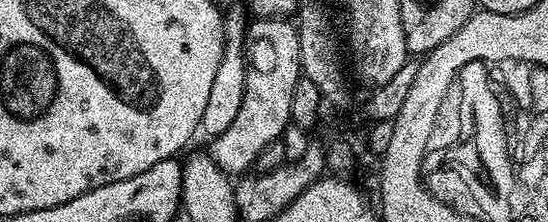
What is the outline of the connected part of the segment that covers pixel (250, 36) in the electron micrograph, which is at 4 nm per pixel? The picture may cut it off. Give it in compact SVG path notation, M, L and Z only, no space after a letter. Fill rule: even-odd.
M261 17L247 26L245 99L241 99L237 119L210 142L209 149L210 157L228 175L246 174L265 147L282 138L287 126L292 124L293 87L297 87L301 76L301 33L291 23L281 17Z

